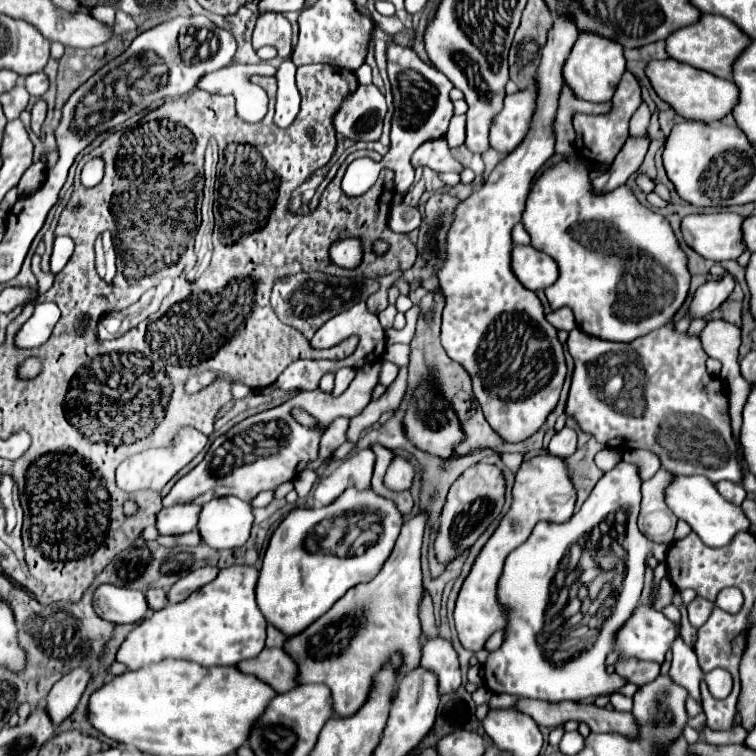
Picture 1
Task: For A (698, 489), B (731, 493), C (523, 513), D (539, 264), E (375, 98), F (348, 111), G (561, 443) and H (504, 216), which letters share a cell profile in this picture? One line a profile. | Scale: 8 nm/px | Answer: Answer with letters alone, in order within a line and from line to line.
A
B
C
D
E F
G
H

